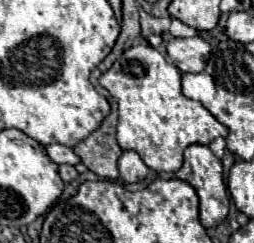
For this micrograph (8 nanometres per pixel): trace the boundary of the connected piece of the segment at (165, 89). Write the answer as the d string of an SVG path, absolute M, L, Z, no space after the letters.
M149 44L127 48L121 58L101 74L99 84L107 88L119 104L119 146L123 150L135 150L141 160L159 174L177 172L183 164L183 150L187 146L211 144L219 136L225 138L229 132L201 102L183 96L179 68Z

